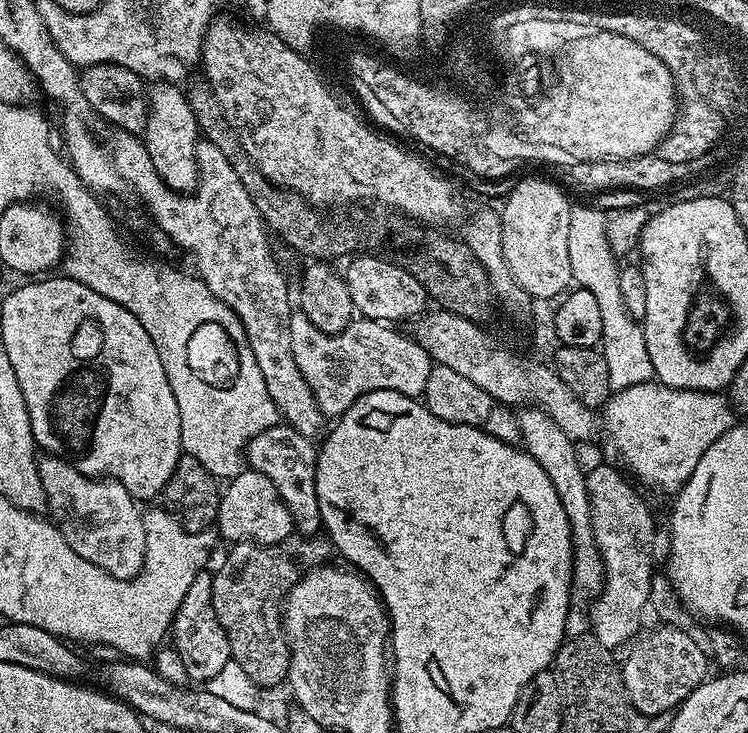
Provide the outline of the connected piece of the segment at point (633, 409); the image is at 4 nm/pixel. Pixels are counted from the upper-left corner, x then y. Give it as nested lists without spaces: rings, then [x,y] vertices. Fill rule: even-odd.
[[[651,380],[613,393],[602,410],[602,428],[636,477],[676,492],[689,480],[702,454],[732,427],[732,412],[725,395],[668,387]]]

